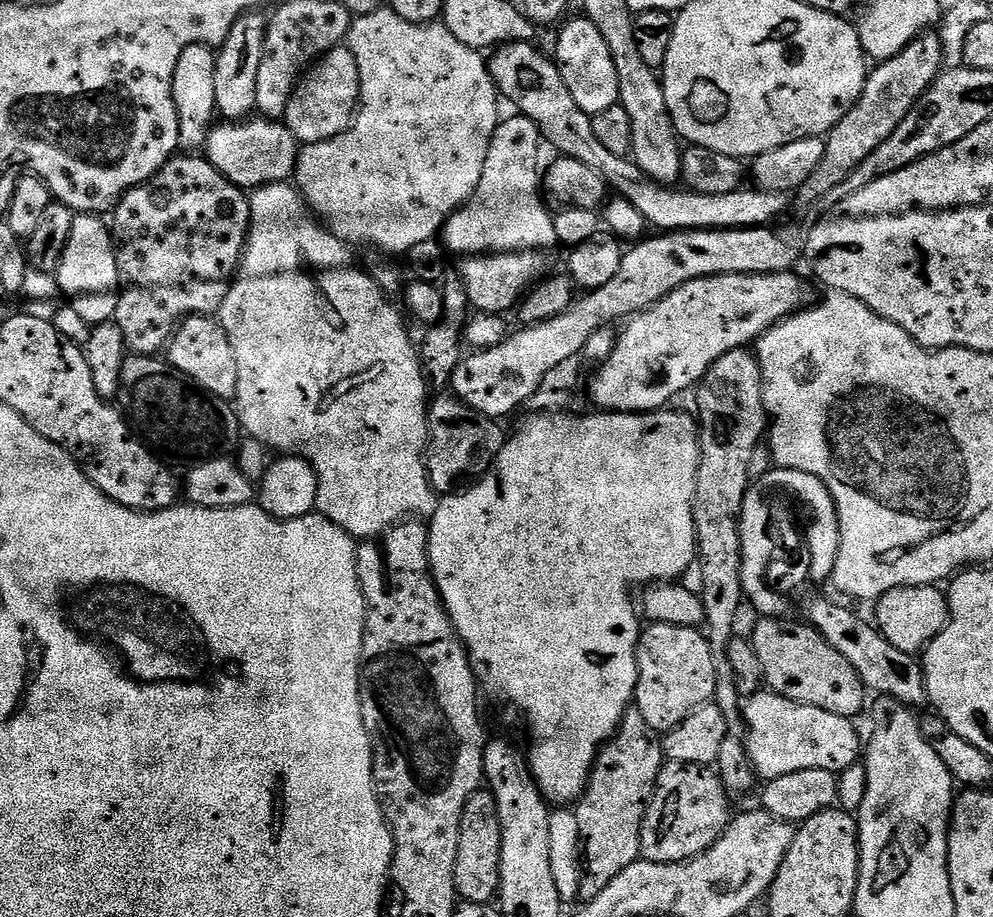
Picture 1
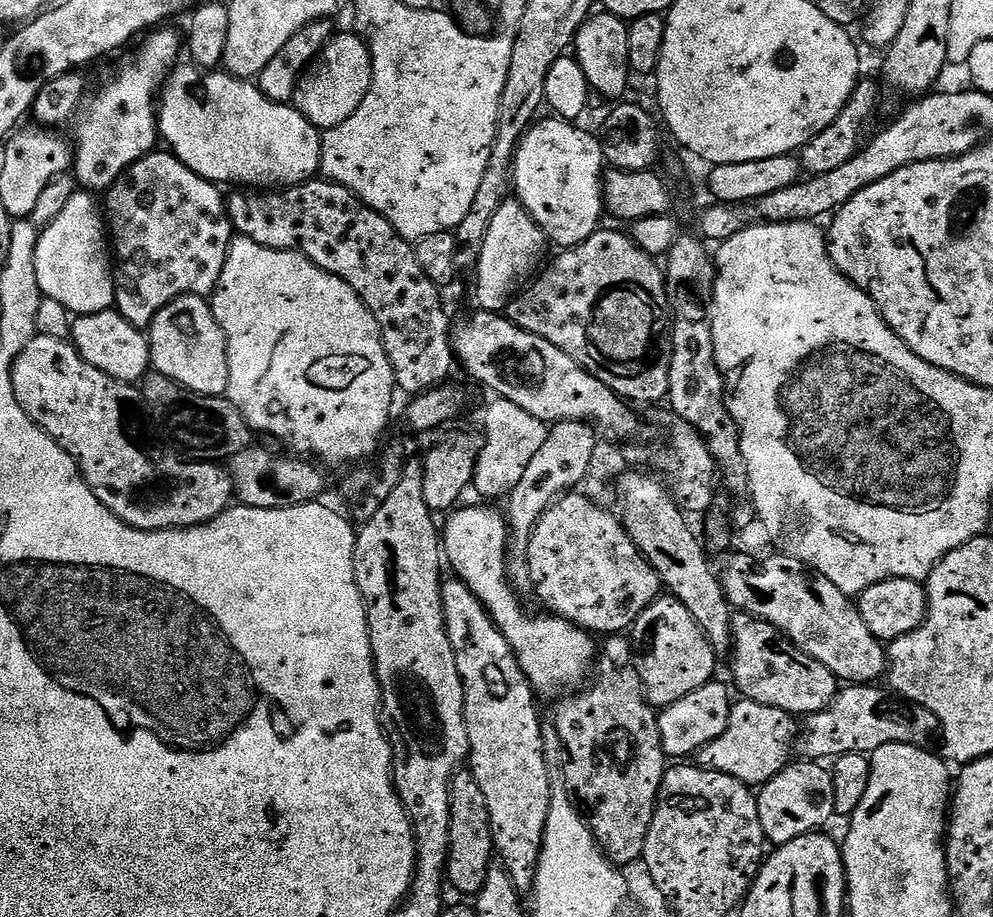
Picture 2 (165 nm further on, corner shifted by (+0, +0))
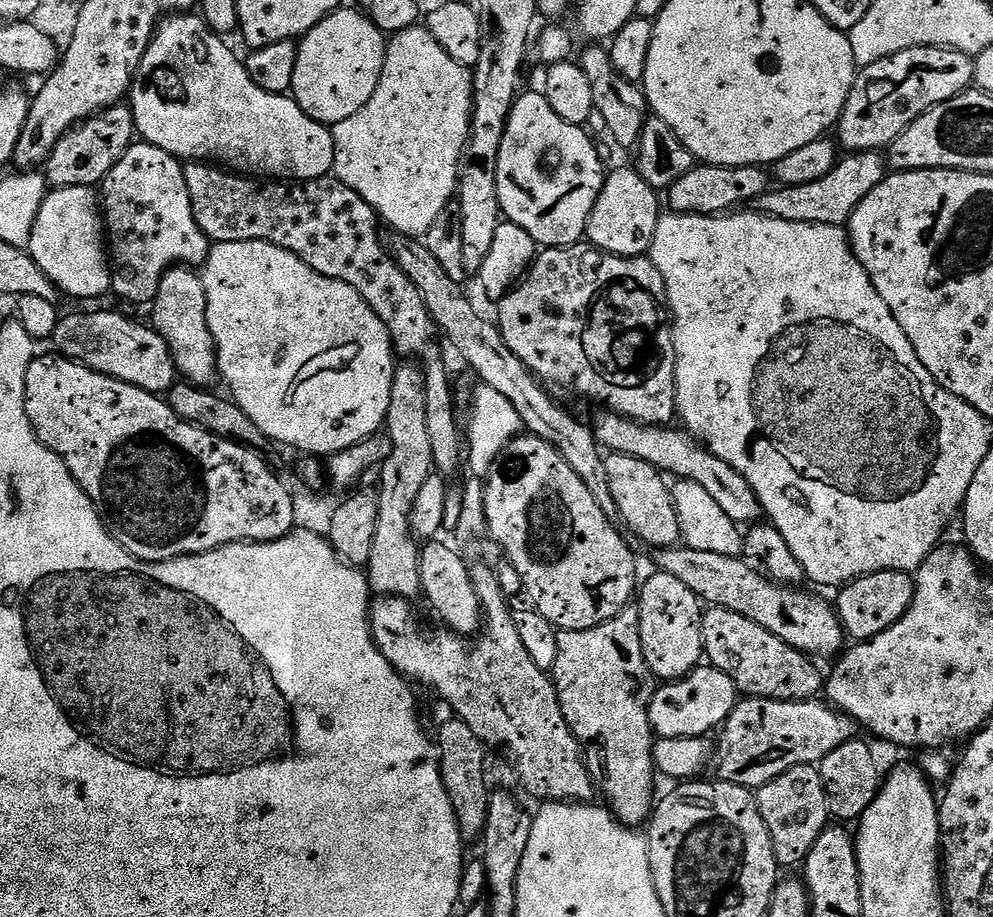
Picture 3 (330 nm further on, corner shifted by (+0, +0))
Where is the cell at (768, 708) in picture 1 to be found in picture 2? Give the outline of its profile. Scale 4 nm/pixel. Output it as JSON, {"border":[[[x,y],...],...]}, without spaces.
{"border":[[[737,699],[732,706],[726,730],[710,746],[698,753],[701,768],[711,768],[749,786],[770,782],[781,770],[788,767],[798,744],[798,720],[786,710],[762,706],[753,700]]]}

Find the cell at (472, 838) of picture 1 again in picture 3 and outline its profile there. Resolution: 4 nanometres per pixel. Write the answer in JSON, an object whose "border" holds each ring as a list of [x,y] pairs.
{"border":[[[451,718],[440,728],[440,733],[435,733],[434,743],[438,749],[440,758],[440,777],[446,786],[446,794],[450,794],[450,802],[454,806],[454,814],[458,818],[458,830],[460,831],[461,841],[468,840],[479,841],[484,835],[484,827],[486,826],[486,814],[488,813],[488,797],[490,795],[490,787],[488,788],[488,752],[489,749],[478,738],[478,734],[474,734],[474,730],[470,730],[470,726],[466,726],[466,722],[459,718]]]}

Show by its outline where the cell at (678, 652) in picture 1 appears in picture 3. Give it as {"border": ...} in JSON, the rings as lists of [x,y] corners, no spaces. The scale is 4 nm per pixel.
{"border":[[[659,570],[653,573],[653,576],[645,584],[643,581],[638,588],[642,654],[657,681],[681,680],[695,668],[701,667],[705,659],[702,601],[681,579]]]}

